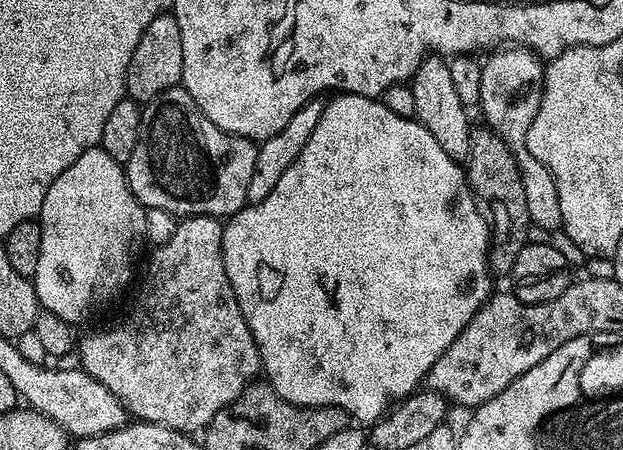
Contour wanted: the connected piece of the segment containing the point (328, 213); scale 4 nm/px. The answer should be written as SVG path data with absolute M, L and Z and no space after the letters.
M341 92L330 98L333 99L328 99L325 102L323 116L319 116L319 124L315 124L315 132L311 132L311 140L307 140L307 144L303 144L303 152L299 152L295 164L291 164L291 168L287 168L287 172L283 172L283 177L280 178L279 184L275 184L271 196L267 196L267 200L262 202L246 204L240 212L232 215L224 223L225 231L221 245L223 248L223 264L227 268L227 280L231 280L231 288L239 300L239 308L255 336L255 344L259 348L259 356L261 357L261 368L264 377L269 377L267 382L271 389L293 406L338 406L346 410L358 423L372 424L384 417L390 407L413 393L426 381L429 369L433 367L435 360L439 360L439 356L443 356L443 352L447 352L447 348L451 348L451 344L455 344L455 336L459 336L459 332L463 332L463 328L467 328L471 316L475 316L475 312L479 312L482 304L494 293L495 287L493 287L492 282L494 279L491 277L487 261L491 227L482 207L473 196L473 189L469 187L466 167L458 159L447 156L447 152L443 152L443 148L439 148L439 140L435 140L435 136L431 136L431 132L427 128L423 128L423 124L418 122L416 117L395 116L395 112L391 112L391 108L384 106L378 99L368 98L362 94Z

